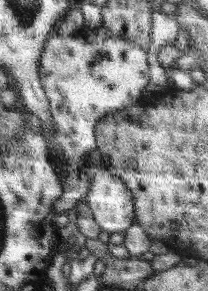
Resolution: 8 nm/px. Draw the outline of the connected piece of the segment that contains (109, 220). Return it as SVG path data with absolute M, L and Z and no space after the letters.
M97 170L91 174L87 200L93 210L95 222L109 236L115 232L127 232L131 230L131 226L135 226L135 196L119 178L115 178L107 170Z

